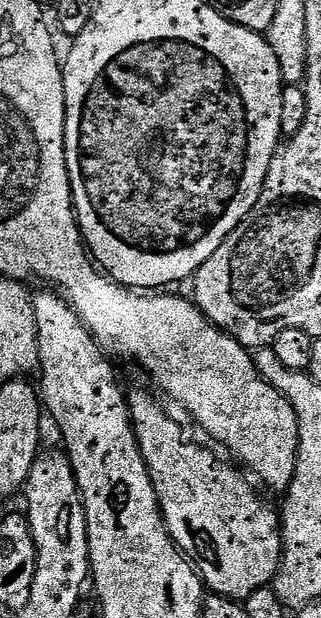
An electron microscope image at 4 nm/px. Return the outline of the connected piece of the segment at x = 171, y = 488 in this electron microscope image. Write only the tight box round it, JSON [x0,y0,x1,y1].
[126,391,282,602]

